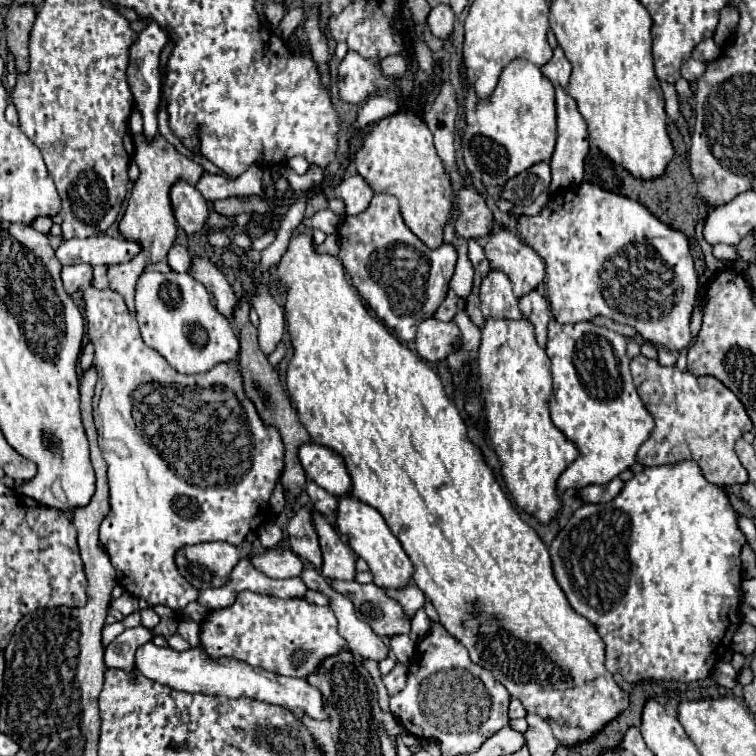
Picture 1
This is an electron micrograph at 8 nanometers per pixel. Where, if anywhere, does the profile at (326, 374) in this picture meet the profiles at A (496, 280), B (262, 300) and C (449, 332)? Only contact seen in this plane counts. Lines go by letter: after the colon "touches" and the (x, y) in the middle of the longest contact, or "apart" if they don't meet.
A: apart
B: touches (283, 313)
C: touches (419, 356)

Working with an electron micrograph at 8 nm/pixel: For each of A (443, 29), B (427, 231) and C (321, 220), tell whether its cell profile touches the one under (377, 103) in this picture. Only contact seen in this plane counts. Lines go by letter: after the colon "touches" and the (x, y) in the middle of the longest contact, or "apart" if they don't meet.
A: apart
B: touches (388, 115)
C: apart

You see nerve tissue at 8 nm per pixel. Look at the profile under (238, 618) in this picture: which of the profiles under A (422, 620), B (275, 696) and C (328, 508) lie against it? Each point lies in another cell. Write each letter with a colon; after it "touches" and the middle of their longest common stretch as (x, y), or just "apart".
A: apart
B: touches (250, 664)
C: apart

